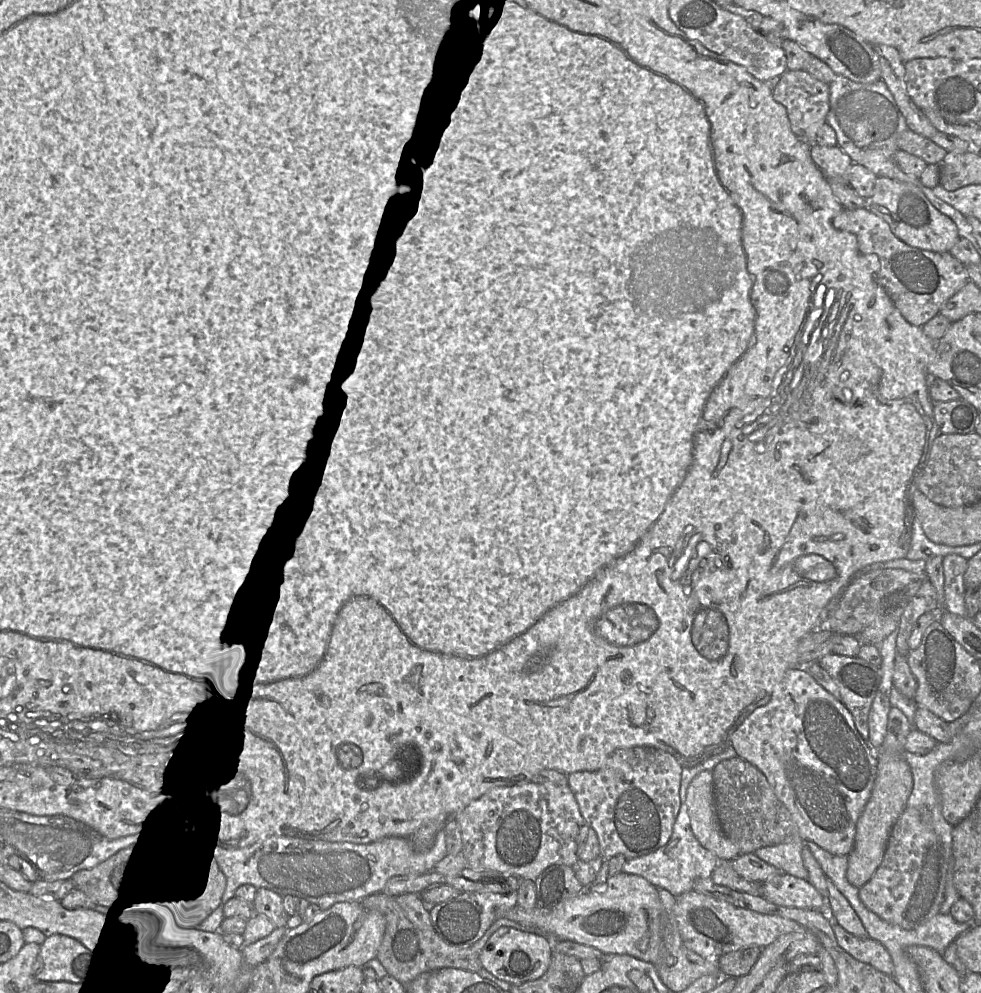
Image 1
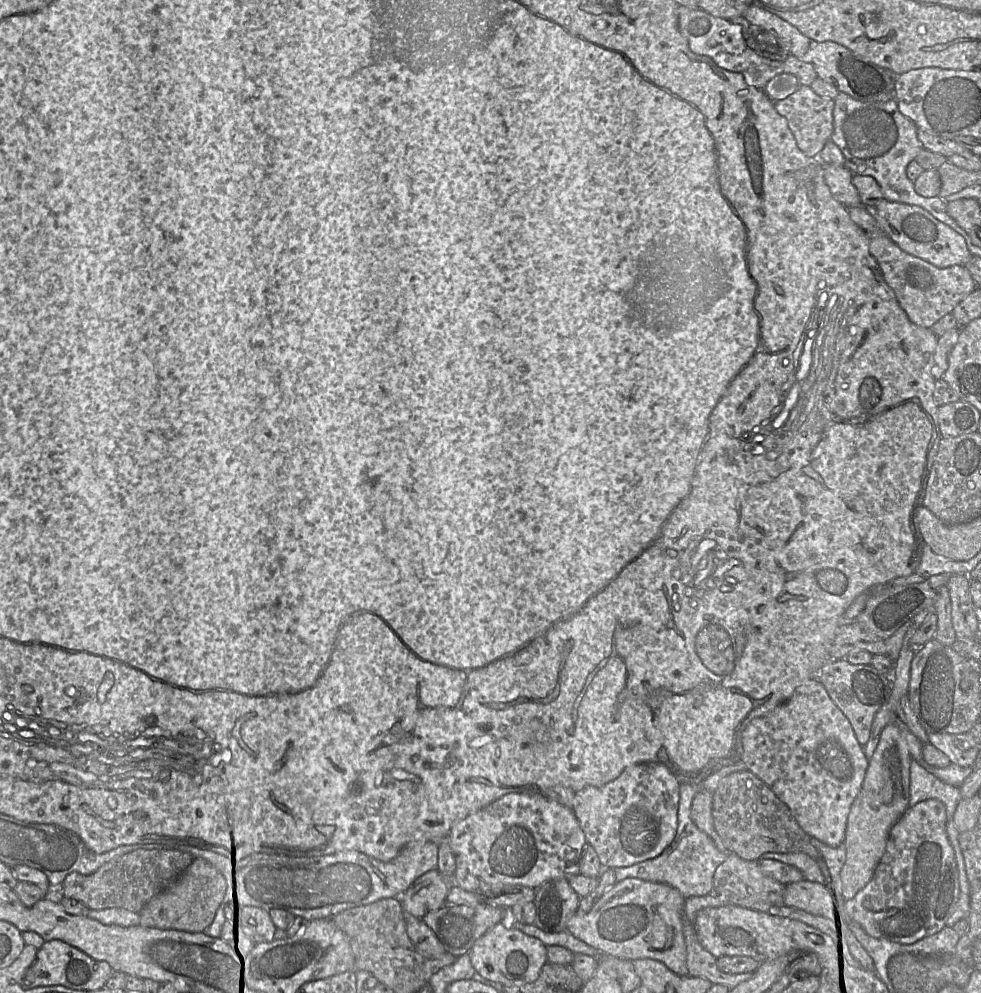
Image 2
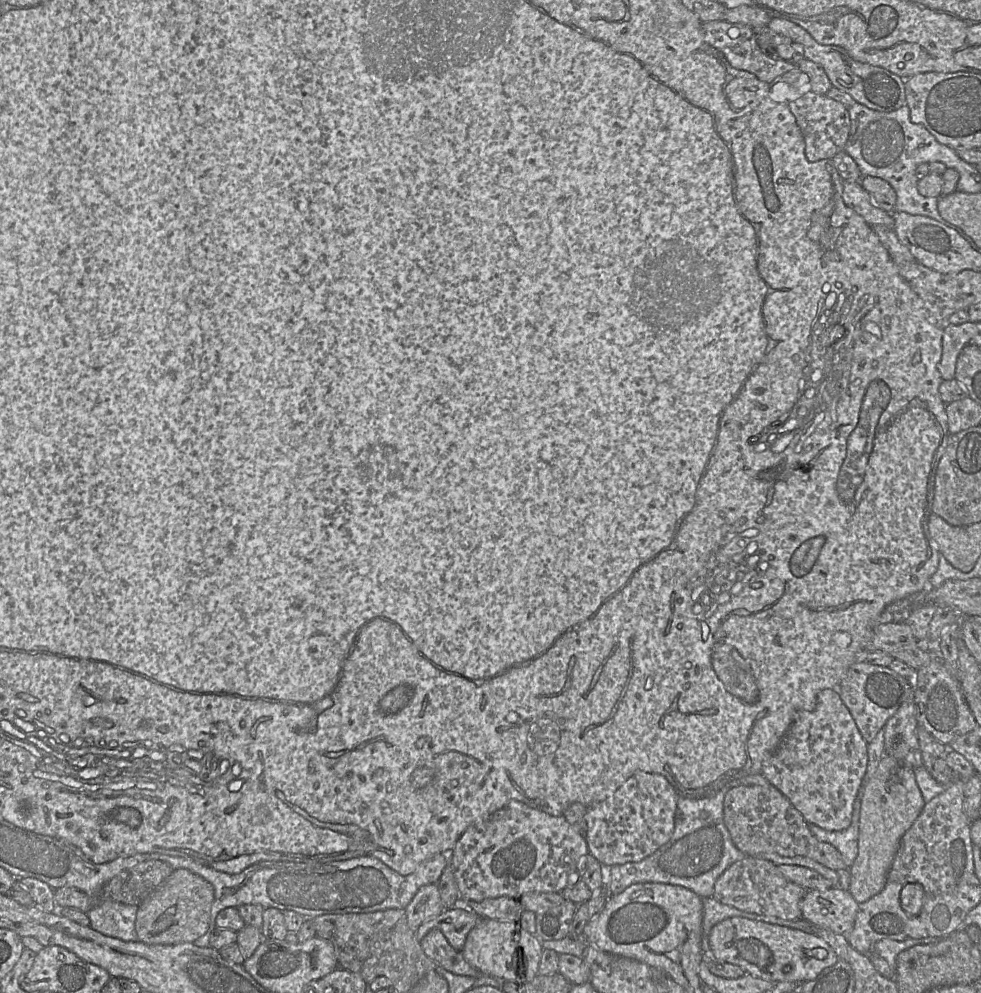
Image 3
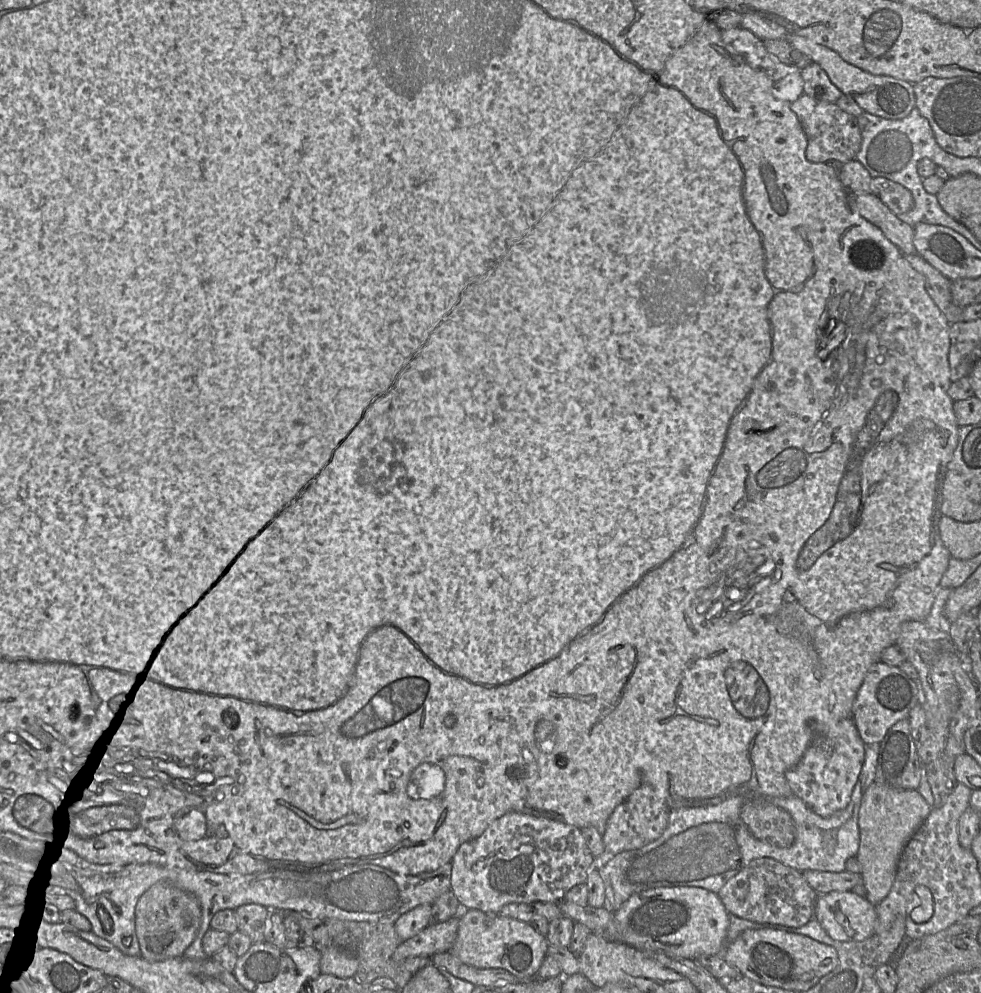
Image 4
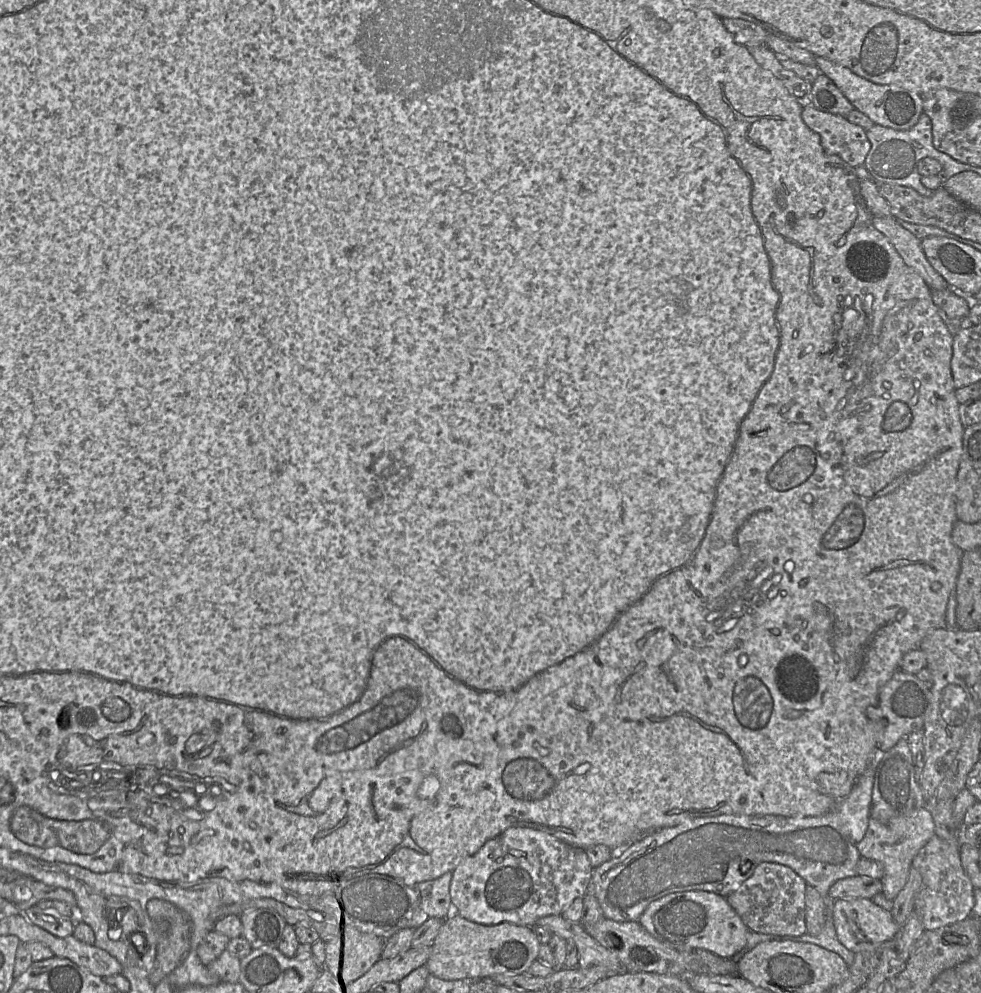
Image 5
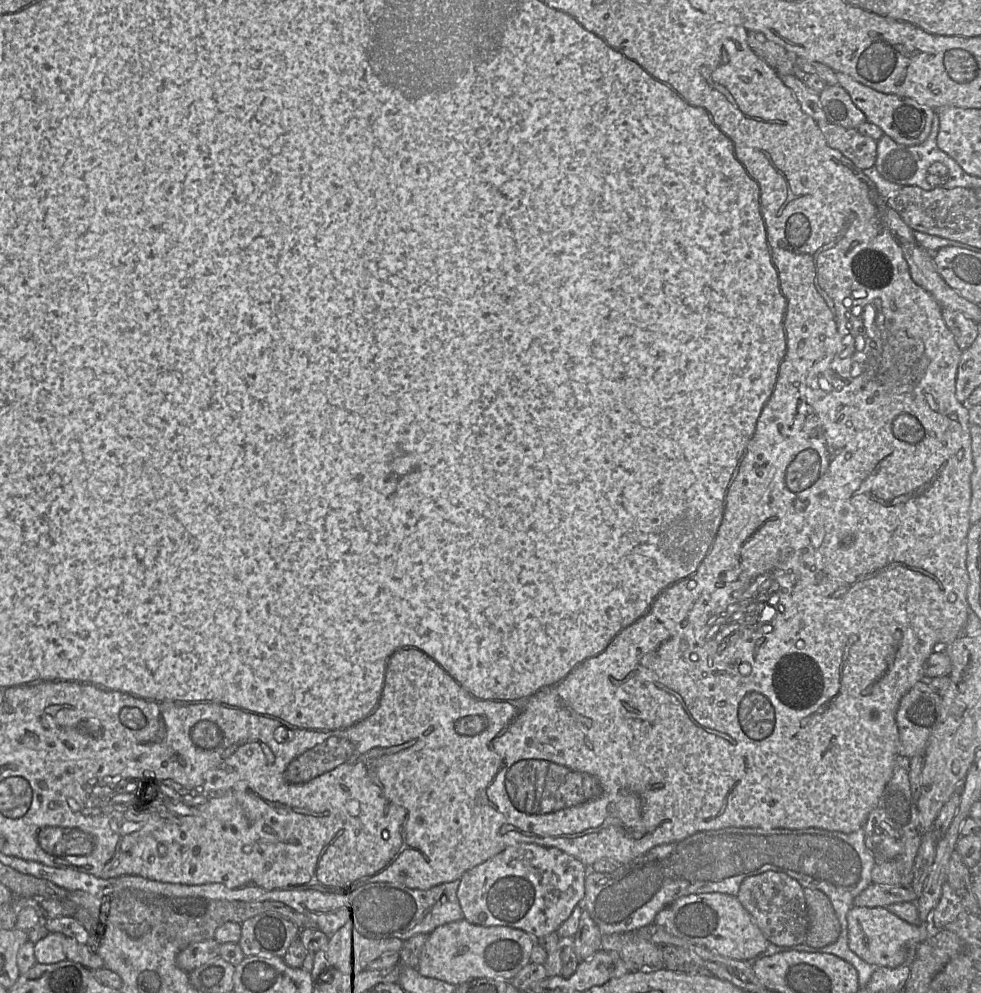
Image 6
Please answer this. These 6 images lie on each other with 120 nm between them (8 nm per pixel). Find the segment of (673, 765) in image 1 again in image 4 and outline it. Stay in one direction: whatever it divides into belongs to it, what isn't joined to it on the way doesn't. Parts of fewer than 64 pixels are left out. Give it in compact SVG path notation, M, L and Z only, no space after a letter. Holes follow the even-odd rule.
M642 784L609 817L602 833L605 850L596 863L602 865L623 851L640 849L658 839L668 825L669 814L670 808L657 791L650 784Z

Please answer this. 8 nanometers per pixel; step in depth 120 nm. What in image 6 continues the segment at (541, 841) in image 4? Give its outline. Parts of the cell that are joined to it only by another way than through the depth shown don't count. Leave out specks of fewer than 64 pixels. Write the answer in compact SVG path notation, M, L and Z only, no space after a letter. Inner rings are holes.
M521 843L466 871L457 898L464 919L471 924L508 926L539 939L555 932L573 909L583 904L588 872L581 861L557 848Z

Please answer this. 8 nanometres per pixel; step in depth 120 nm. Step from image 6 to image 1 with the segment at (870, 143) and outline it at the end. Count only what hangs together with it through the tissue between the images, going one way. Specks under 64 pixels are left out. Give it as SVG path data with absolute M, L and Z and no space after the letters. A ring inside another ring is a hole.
M786 70L771 81L773 98L786 109L793 133L804 142L816 143L820 127L826 123L829 111L829 85L818 80L805 70Z

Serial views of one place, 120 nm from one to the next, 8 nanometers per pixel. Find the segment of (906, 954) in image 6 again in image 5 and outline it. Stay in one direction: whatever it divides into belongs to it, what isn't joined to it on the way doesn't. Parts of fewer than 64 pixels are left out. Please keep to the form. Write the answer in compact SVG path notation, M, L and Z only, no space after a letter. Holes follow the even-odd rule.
M836 899L833 905L833 923L837 938L854 953L872 952L892 940L900 930L891 913L876 905L871 899Z

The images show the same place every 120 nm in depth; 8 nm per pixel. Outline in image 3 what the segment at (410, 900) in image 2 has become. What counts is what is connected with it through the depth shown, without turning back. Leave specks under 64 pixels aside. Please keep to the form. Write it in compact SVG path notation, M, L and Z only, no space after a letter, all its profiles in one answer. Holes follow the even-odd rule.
M429 884L417 891L404 912L409 927L417 930L423 923L441 914L444 910L438 885Z

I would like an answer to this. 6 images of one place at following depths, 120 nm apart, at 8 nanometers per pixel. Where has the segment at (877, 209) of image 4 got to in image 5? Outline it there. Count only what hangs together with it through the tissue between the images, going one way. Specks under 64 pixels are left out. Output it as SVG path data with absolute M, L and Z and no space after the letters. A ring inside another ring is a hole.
M894 217L872 218L873 226L894 246L904 262L918 273L932 290L950 288L948 282L932 267L924 254L920 239L901 226Z

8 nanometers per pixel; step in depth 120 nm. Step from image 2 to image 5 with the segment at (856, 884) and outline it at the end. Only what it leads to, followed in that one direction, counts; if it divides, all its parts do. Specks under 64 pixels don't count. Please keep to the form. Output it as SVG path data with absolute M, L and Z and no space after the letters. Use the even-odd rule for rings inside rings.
M926 807L915 809L904 816L892 818L886 823L869 818L867 831L858 844L858 850L861 857L879 862L883 866L884 875L880 879L882 883L881 893L887 899L893 900L904 888L913 858L934 835L934 819L931 811Z

